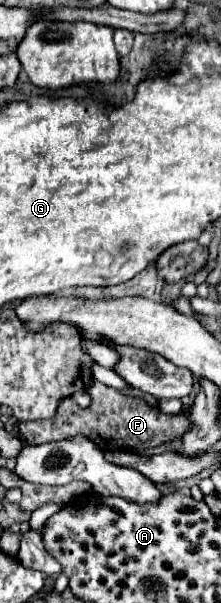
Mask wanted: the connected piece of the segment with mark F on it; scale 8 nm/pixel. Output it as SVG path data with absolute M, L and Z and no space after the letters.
M98 380L92 382L88 394L92 400L88 408L80 408L72 398L64 398L64 402L58 404L54 418L20 422L20 438L26 444L34 446L52 440L84 436L98 444L100 450L140 452L146 448L156 448L168 440L180 438L186 430L190 430L190 408L184 408L180 414L162 414L158 408L146 404L142 398L126 396L120 390L114 390Z

